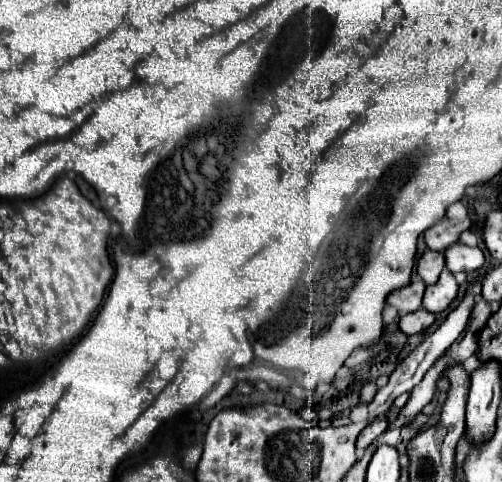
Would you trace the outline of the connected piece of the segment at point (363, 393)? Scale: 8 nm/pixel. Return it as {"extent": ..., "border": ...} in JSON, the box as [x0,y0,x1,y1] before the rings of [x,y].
{"extent":[360,382,378,404],"border":[[[366,382],[366,384],[362,386],[362,390],[360,390],[360,404],[370,404],[376,392],[378,392],[376,382]]]}

